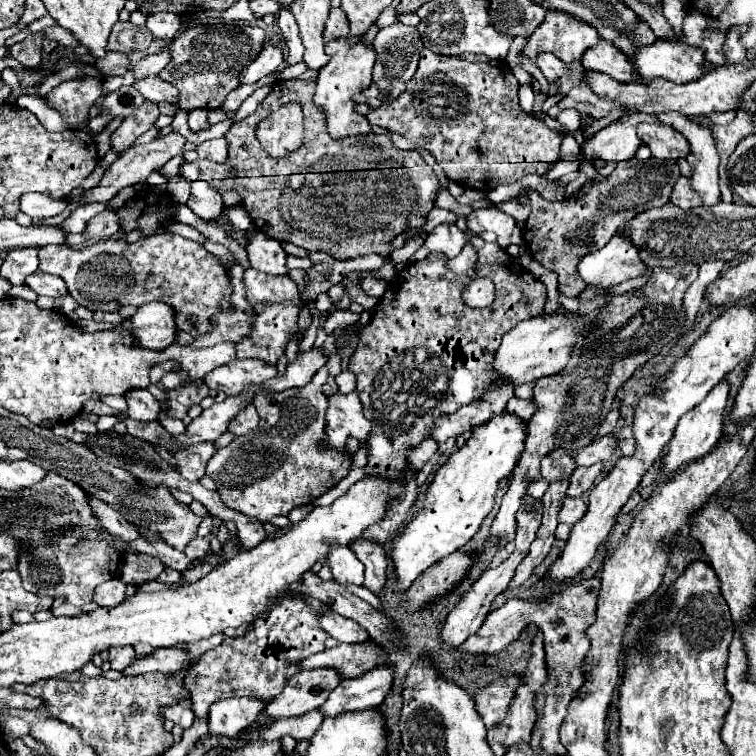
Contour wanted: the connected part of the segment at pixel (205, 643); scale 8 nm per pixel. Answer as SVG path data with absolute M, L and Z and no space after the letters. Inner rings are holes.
M215 634L215 636L207 638L207 640L199 640L199 642L195 642L195 644L185 644L185 646L177 646L177 648L183 648L183 650L187 650L191 656L199 658L199 656L205 654L207 650L219 646L223 640L225 640L225 634Z

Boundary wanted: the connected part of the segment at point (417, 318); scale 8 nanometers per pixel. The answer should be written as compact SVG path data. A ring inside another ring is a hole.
M473 236L473 238L471 238L471 246L477 250L475 274L487 276L487 278L491 278L491 280L495 282L497 298L493 300L491 306L479 308L479 310L477 310L477 308L469 308L469 306L463 302L463 298L461 298L463 288L471 282L469 276L451 272L451 270L445 266L447 256L445 256L445 254L439 254L439 252L431 252L427 258L423 258L423 260L419 260L419 262L411 262L411 266L405 266L405 268L401 268L401 270L395 274L395 278L389 282L385 294L381 296L379 304L375 306L375 312L373 312L371 322L369 322L369 324L363 328L363 332L361 332L357 350L355 350L355 354L351 356L347 368L349 368L349 372L353 372L355 378L357 378L357 394L359 394L361 404L363 404L363 414L365 414L365 418L371 420L371 424L373 424L371 434L369 434L369 438L367 438L367 466L365 466L365 470L367 470L369 474L379 474L379 478L397 478L397 468L399 468L399 466L401 466L401 472L399 472L399 474L403 474L403 470L407 470L407 450L411 450L411 446L419 446L419 442L421 442L421 440L425 438L425 434L431 430L431 424L435 422L435 418L439 418L441 414L451 414L451 412L459 410L461 406L479 400L479 398L489 390L489 384L493 382L491 358L493 358L495 350L499 348L501 336L507 334L507 330L511 330L511 328L513 328L517 322L521 322L521 320L535 318L535 316L543 316L543 308L545 308L545 302L547 302L547 300L545 300L545 294L547 294L547 292L545 292L545 284L543 284L541 280L537 280L527 268L523 268L523 266L517 262L517 258L511 258L499 244L487 244L487 242L483 242L479 236Z

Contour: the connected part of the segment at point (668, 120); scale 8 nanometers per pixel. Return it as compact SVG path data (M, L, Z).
M663 112L663 114L657 114L657 118L661 124L673 126L687 138L687 142L689 142L687 162L693 168L691 186L693 186L693 190L699 192L705 206L717 204L721 200L719 176L717 176L719 154L717 154L711 130L697 124L691 118L683 118L683 114L675 114L675 112Z

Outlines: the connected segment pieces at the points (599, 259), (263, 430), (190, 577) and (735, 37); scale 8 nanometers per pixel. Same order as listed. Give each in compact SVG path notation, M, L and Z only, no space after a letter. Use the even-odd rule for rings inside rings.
M621 230L611 238L611 242L607 242L607 246L587 254L579 262L577 270L587 284L605 288L621 284L629 278L639 278L647 272L645 264L639 258L639 250Z
M319 370L311 384L299 390L285 390L279 394L259 394L255 396L255 408L259 410L259 426L245 434L243 438L235 438L229 446L217 450L209 460L205 474L215 480L217 492L223 504L235 512L253 516L261 522L267 522L273 516L287 516L293 508L315 502L327 490L331 490L339 480L343 480L351 470L351 456L353 452L343 446L343 450L317 450L323 444L323 430L325 430L325 396L321 386L327 382L327 370ZM291 392L291 406L281 406Z
M195 566L191 570L185 570L185 572L181 572L181 582L195 582L209 570L211 570L211 566Z
M733 28L733 30L727 34L727 40L725 40L727 50L725 50L725 54L727 54L727 58L729 58L731 64L743 62L745 66L751 66L751 62L747 60L747 50L741 46L739 38L741 38L741 32L739 32L737 28Z

